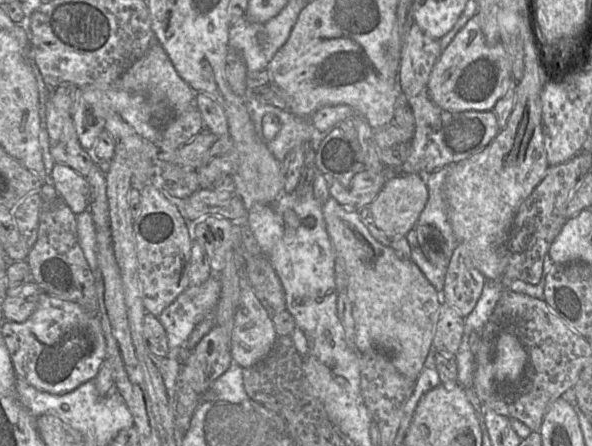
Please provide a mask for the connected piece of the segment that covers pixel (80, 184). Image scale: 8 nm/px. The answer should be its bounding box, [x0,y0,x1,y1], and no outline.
[50,163,89,215]

